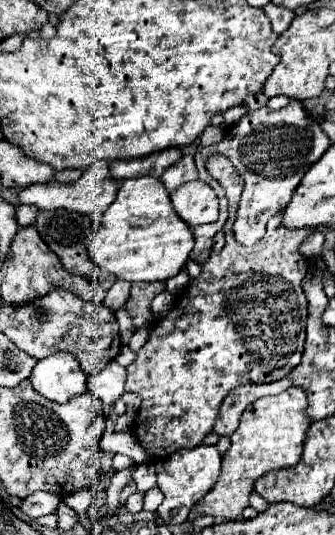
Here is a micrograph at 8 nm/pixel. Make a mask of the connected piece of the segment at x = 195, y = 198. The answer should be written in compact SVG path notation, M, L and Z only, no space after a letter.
M202 180L186 182L178 190L170 192L170 200L178 216L190 226L208 224L218 218L218 198L214 190Z

